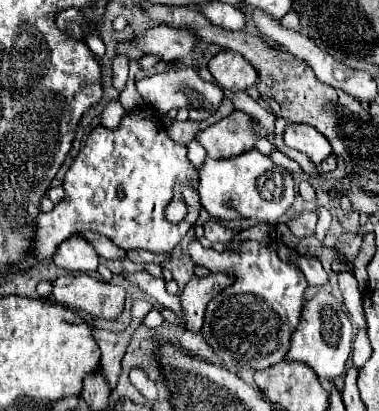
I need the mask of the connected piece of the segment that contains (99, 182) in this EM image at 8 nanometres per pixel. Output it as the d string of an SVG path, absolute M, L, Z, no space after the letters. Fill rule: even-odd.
M149 107L133 109L123 115L117 129L95 127L91 131L85 147L79 151L77 159L73 161L73 165L65 173L65 181L63 181L65 197L55 205L55 209L51 213L39 213L39 217L37 217L37 233L35 233L37 235L37 249L33 253L39 261L45 261L45 259L51 261L53 255L57 253L57 247L65 239L69 239L77 233L85 233L85 231L105 235L107 239L111 239L115 245L119 245L125 251L145 249L151 253L165 253L165 251L173 251L177 247L177 243L185 237L189 227L193 227L193 223L199 217L199 209L201 209L199 195L193 187L183 189L183 201L187 205L185 219L179 223L171 223L165 217L165 209L173 199L171 187L177 181L185 183L185 181L195 179L195 171L187 161L187 145L175 143L167 135L167 129L163 127L163 123L151 119L151 113L153 111ZM119 187L123 189L123 197L117 195Z

